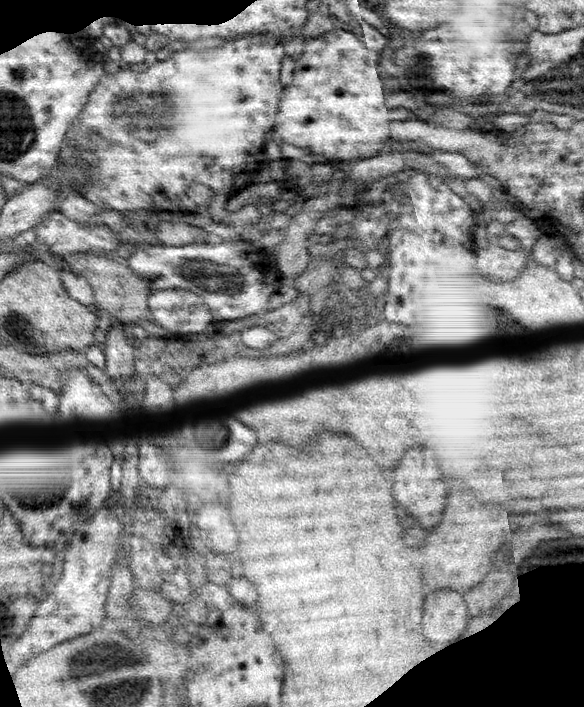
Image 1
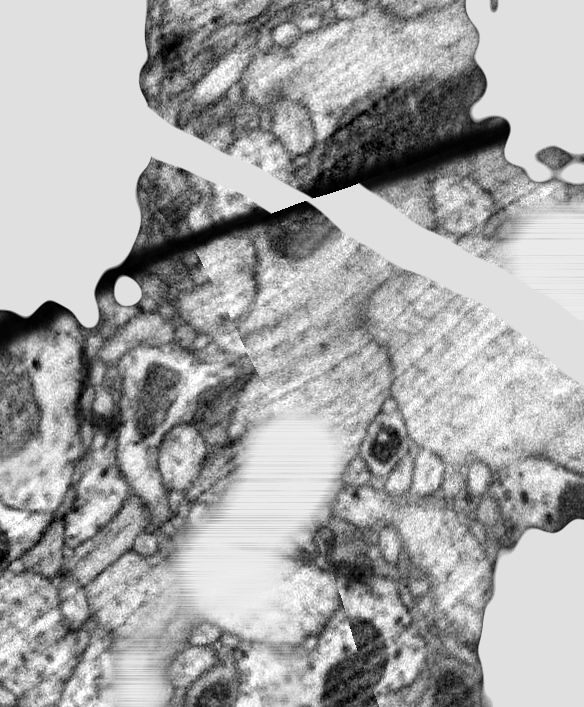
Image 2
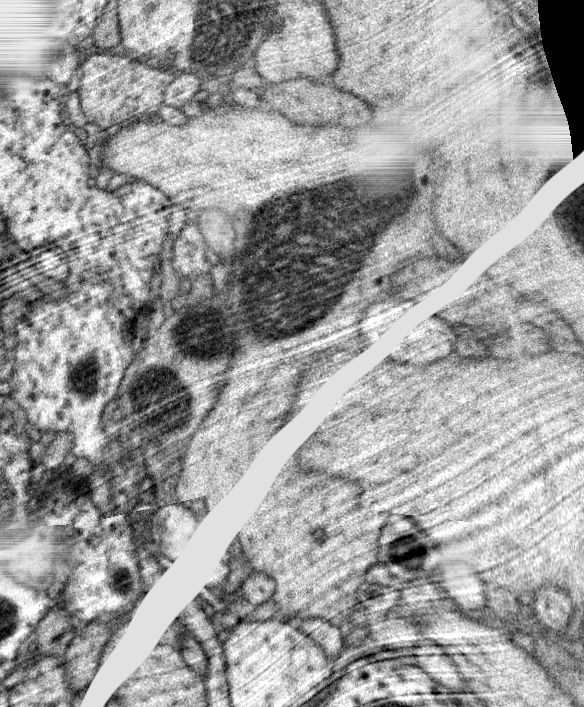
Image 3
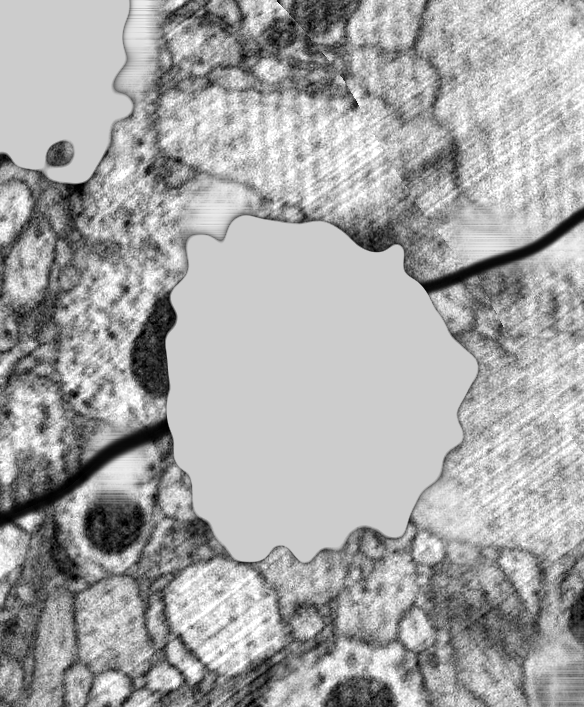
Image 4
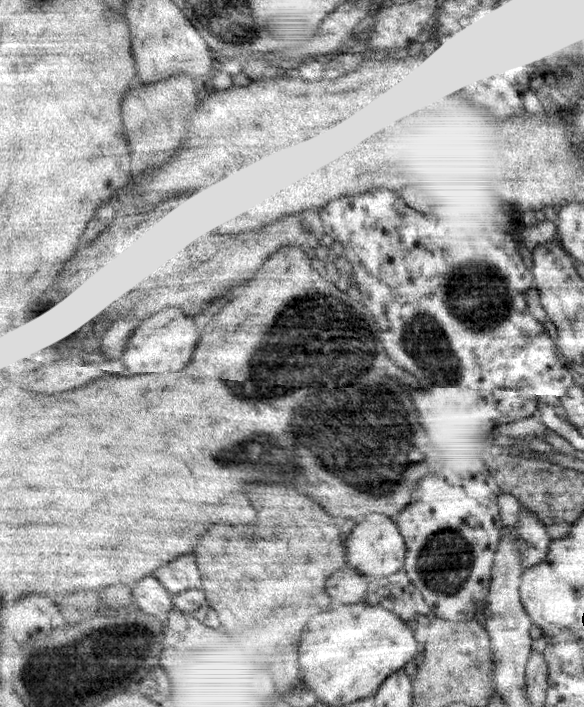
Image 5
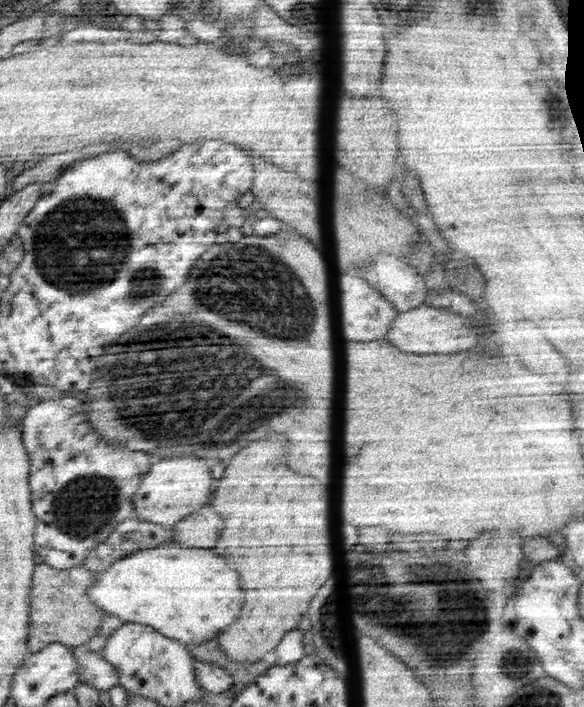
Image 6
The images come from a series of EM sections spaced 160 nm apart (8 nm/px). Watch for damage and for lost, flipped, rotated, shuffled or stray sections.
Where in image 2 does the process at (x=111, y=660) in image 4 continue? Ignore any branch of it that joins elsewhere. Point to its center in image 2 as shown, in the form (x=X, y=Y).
(x=137, y=597)

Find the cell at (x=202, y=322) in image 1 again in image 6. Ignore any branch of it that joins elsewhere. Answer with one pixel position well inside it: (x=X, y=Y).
(x=178, y=486)

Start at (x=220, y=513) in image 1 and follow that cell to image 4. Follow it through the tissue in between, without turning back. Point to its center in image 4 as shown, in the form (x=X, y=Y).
(x=428, y=550)

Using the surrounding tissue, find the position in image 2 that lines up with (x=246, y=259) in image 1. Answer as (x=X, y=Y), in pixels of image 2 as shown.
(x=148, y=359)

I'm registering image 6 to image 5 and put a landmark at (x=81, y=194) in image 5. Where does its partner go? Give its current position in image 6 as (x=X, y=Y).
(x=438, y=181)

